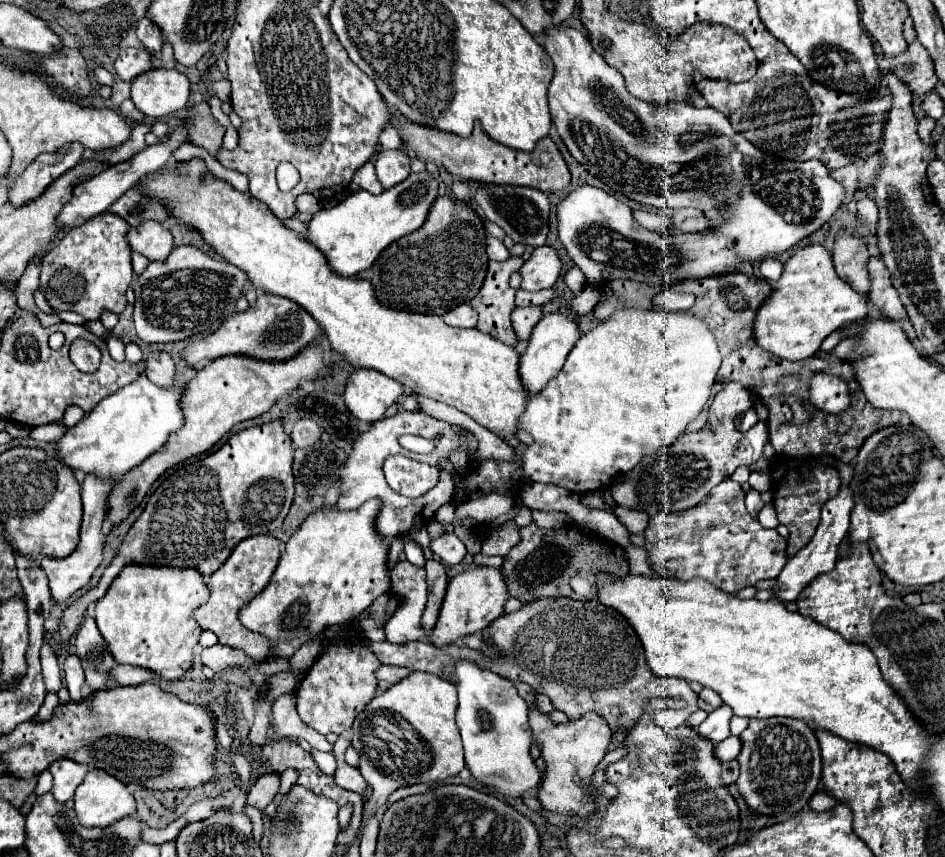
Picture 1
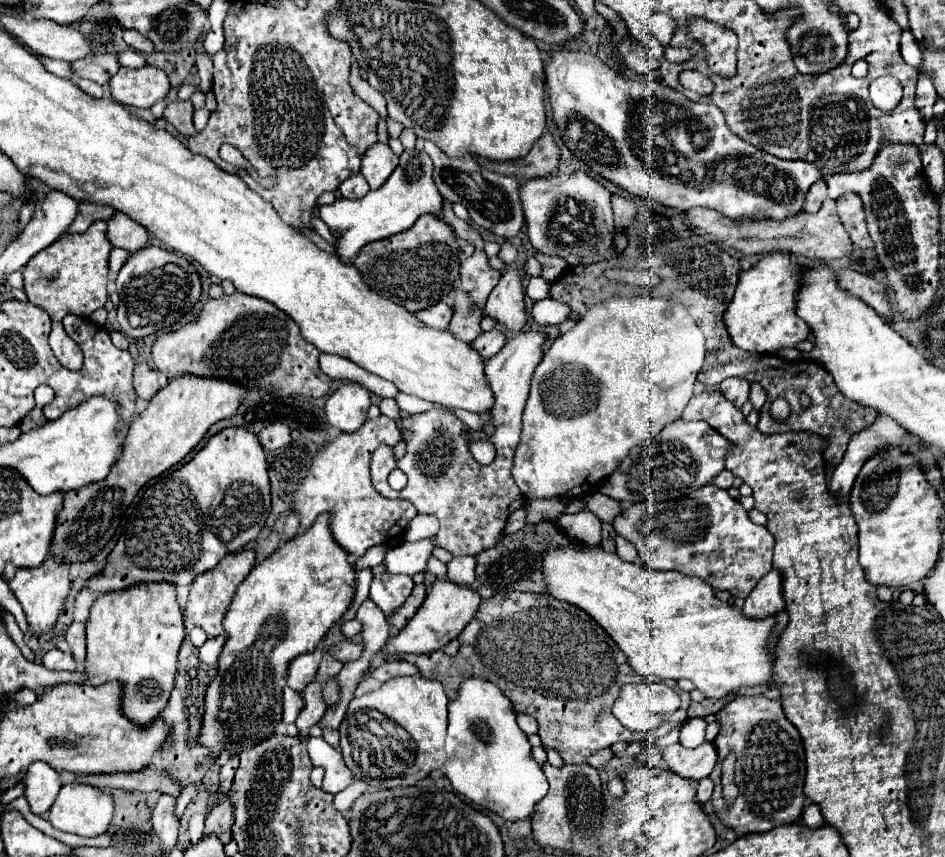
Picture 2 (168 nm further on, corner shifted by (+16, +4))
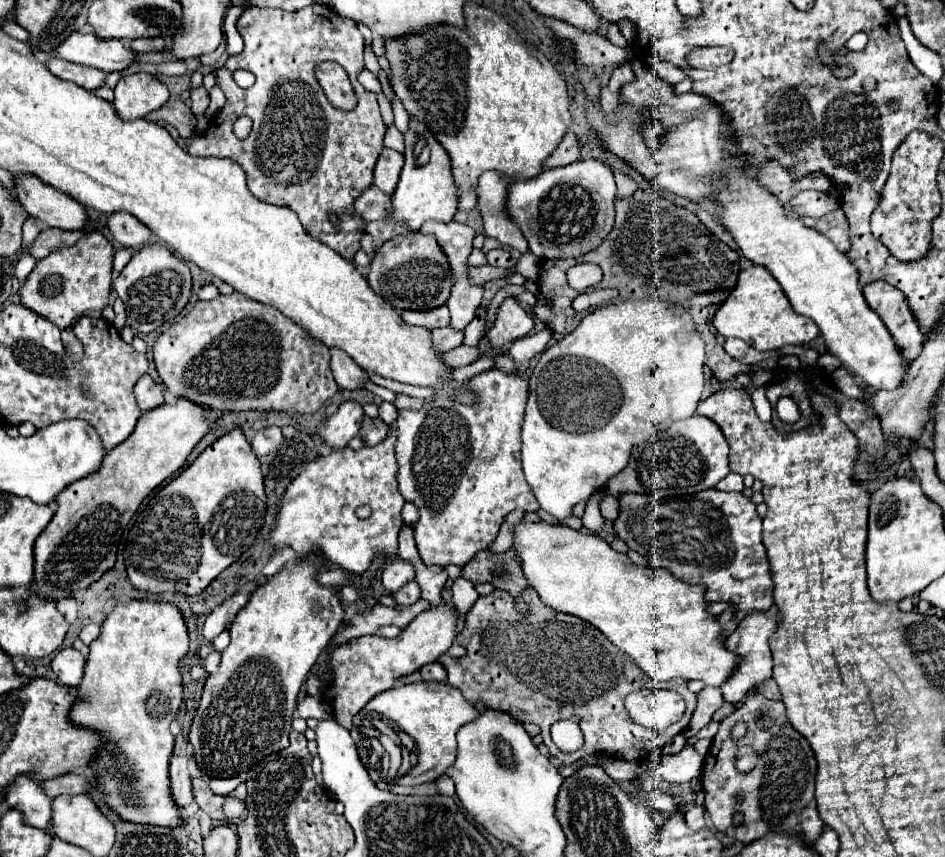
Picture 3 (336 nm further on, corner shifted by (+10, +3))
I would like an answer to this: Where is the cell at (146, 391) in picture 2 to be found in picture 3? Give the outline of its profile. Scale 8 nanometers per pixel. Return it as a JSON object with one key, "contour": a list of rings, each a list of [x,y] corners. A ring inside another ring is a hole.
{"contour":[[[142,376],[142,380],[138,380],[134,392],[136,392],[136,400],[138,400],[138,406],[142,412],[154,410],[164,404],[162,386],[156,384],[150,376]]]}

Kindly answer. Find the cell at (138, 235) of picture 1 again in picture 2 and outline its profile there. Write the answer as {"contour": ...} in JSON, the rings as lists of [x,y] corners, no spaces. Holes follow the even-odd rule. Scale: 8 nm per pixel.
{"contour":[[[116,211],[110,219],[108,219],[108,241],[114,245],[114,247],[120,247],[120,249],[126,249],[128,253],[136,253],[140,249],[144,249],[148,245],[148,231],[136,223],[134,219],[130,219],[128,215]]]}

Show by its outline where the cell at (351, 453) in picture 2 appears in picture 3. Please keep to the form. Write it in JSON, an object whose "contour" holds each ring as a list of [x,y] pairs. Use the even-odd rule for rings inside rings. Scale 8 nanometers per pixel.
{"contour":[[[392,428],[390,436],[378,446],[372,446],[372,448],[366,446],[360,450],[344,448],[342,452],[318,456],[310,464],[306,464],[306,468],[288,484],[288,488],[282,496],[280,510],[278,510],[276,520],[268,534],[272,548],[280,550],[280,548],[288,546],[300,558],[304,558],[308,554],[316,554],[330,564],[338,564],[338,566],[346,568],[348,572],[358,572],[358,574],[368,570],[368,566],[376,554],[386,554],[388,558],[394,558],[398,552],[398,530],[404,524],[402,516],[400,516],[404,500],[396,488],[396,482],[388,480],[388,478],[394,478],[396,470],[398,470],[394,444],[396,444],[396,432]],[[364,504],[368,504],[372,508],[372,514],[368,520],[360,520],[356,516],[356,508],[360,508]]]}

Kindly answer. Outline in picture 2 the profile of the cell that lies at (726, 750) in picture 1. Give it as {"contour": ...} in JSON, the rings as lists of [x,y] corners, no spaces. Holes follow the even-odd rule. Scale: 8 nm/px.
{"contour":[[[708,741],[694,749],[686,749],[676,743],[664,751],[662,759],[668,769],[672,769],[674,773],[678,773],[682,777],[704,779],[712,773],[718,753],[716,753],[716,745],[708,743]]]}

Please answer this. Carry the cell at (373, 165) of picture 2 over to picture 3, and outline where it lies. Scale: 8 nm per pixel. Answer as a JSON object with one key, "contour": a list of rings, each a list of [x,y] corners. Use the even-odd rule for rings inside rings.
{"contour":[[[384,148],[374,168],[374,186],[378,186],[384,194],[392,196],[400,178],[402,164],[404,164],[404,156],[400,152]]]}

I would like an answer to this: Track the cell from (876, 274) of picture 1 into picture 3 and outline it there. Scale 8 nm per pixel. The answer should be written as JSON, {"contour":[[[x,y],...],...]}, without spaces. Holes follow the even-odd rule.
{"contour":[[[838,208],[822,218],[802,218],[806,226],[822,232],[826,238],[830,238],[834,242],[834,246],[840,252],[848,252],[850,248],[850,240],[848,240],[848,220],[846,214]]]}

